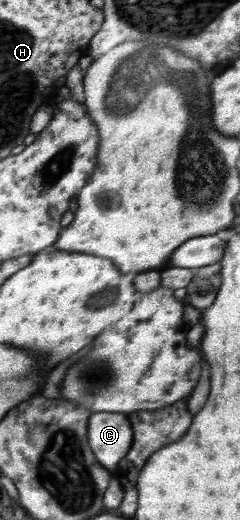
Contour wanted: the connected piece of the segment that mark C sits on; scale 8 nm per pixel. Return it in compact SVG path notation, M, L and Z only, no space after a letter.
M110 411L92 413L88 422L88 441L96 459L112 470L128 453L133 433L127 415Z

